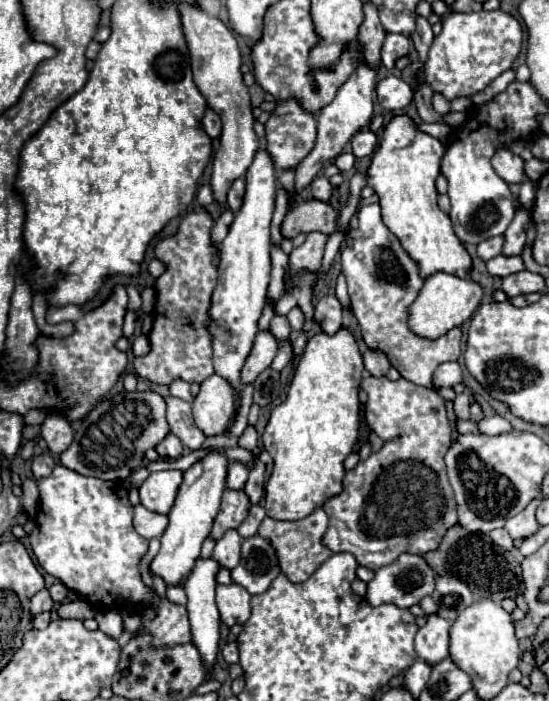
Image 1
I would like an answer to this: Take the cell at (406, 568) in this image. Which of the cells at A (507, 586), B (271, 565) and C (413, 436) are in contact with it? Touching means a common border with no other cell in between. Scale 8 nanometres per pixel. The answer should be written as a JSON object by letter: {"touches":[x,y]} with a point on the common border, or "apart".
{"A":{"touches":[428,565]},"B":"apart","C":{"touches":[397,557]}}

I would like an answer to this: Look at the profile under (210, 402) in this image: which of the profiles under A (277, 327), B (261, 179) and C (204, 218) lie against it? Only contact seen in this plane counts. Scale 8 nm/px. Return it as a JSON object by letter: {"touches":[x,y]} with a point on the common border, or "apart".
{"A":"apart","B":{"touches":[227,379]},"C":{"touches":[207,378]}}

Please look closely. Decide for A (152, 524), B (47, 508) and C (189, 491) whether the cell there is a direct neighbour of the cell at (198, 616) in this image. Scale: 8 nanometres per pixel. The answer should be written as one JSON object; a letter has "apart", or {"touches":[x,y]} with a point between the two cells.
{"A":"apart","B":{"touches":[189,622]},"C":{"touches":[190,571]}}

